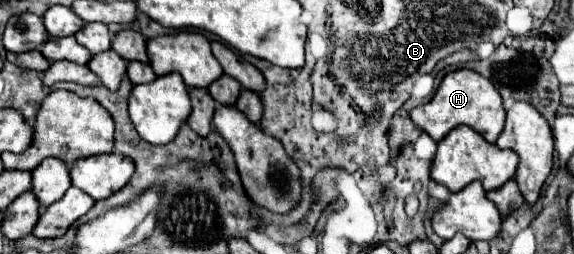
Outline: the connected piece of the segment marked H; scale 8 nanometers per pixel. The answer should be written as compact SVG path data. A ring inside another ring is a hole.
M456 70L456 72L446 74L446 78L442 80L434 98L428 104L416 106L410 112L410 120L416 124L416 128L426 132L436 142L440 142L456 126L466 124L466 126L474 128L480 136L484 136L488 142L494 144L498 140L498 134L502 132L504 118L506 118L506 112L504 112L498 90L494 88L494 84L490 80L482 78L480 74L476 74L472 70Z

